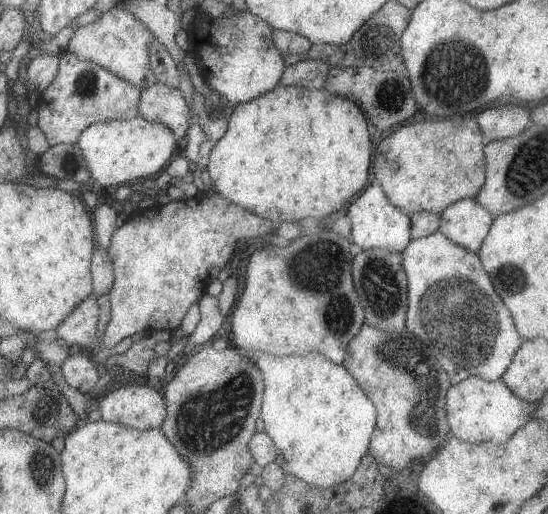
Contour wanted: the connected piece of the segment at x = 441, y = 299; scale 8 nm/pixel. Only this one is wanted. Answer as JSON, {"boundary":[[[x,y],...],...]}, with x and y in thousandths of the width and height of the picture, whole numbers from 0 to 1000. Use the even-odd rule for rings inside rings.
{"boundary":[[[799,447],[779,461],[752,465],[732,496],[735,498],[735,519],[743,537],[746,568],[739,640],[763,658],[770,654],[766,642],[774,642],[770,661],[788,665],[785,685],[810,712],[825,747],[836,747],[859,732],[880,733],[889,741],[914,737],[947,673],[953,673],[958,661],[938,638],[938,623],[931,615],[931,603],[920,595],[920,588],[905,572],[894,535],[881,519],[872,494],[828,475]]]}

